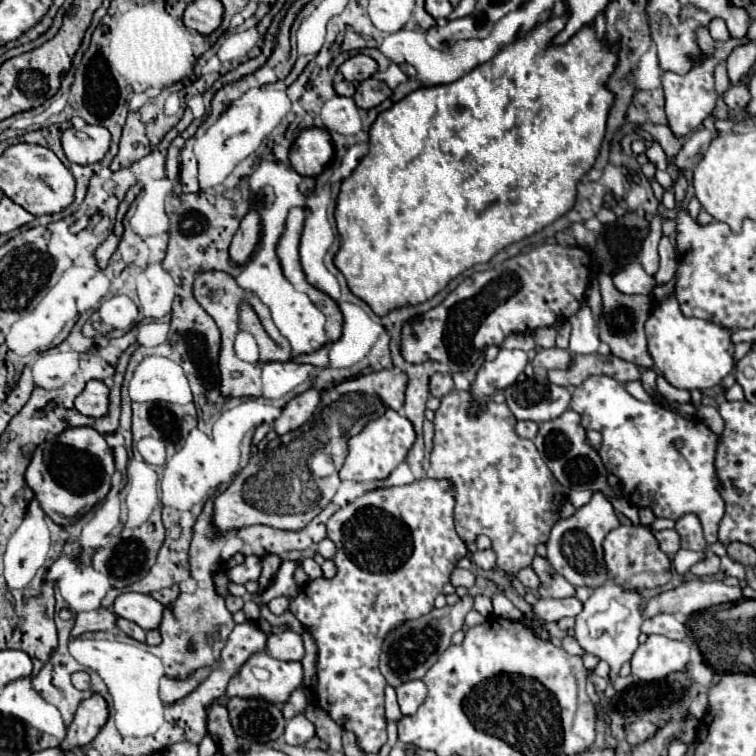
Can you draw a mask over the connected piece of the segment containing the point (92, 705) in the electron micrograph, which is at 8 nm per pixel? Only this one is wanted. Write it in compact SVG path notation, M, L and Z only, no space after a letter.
M94 693L90 699L84 699L78 705L74 721L68 727L68 733L60 743L60 749L62 751L82 749L96 737L96 733L102 729L106 719L108 719L108 707L100 695Z

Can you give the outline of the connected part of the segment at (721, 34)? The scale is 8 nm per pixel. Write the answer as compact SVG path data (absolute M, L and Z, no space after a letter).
M714 19L714 21L710 23L708 31L710 31L712 39L716 39L716 41L728 41L728 39L730 39L730 33L728 33L728 29L726 29L724 19Z

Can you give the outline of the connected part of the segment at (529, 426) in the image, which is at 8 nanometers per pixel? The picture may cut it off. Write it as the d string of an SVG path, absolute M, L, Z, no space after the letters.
M518 421L516 433L524 439L534 439L536 433L538 433L538 425L534 421Z

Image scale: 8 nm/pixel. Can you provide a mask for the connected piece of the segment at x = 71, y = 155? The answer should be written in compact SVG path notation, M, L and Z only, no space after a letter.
M86 125L82 129L70 127L62 135L62 147L70 163L98 163L110 149L110 131L102 129L102 125Z

